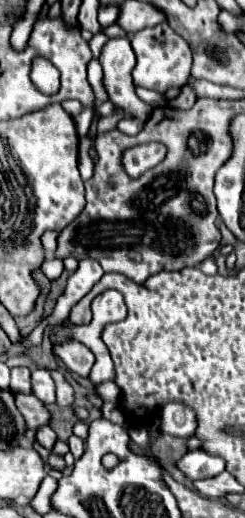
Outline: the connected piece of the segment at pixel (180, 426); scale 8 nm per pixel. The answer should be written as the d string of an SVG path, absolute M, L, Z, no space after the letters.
M165 403L161 407L161 419L163 419L161 431L175 437L189 437L197 429L195 411L183 403Z

